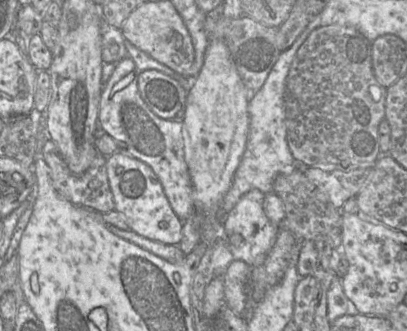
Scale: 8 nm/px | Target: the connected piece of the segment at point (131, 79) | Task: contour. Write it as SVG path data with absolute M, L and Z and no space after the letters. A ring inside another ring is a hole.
M132 58L118 61L103 85L98 124L117 144L118 151L146 163L157 175L177 217L184 222L194 212L193 187L185 159L183 121L165 120L155 115L142 100L137 84L137 70Z

